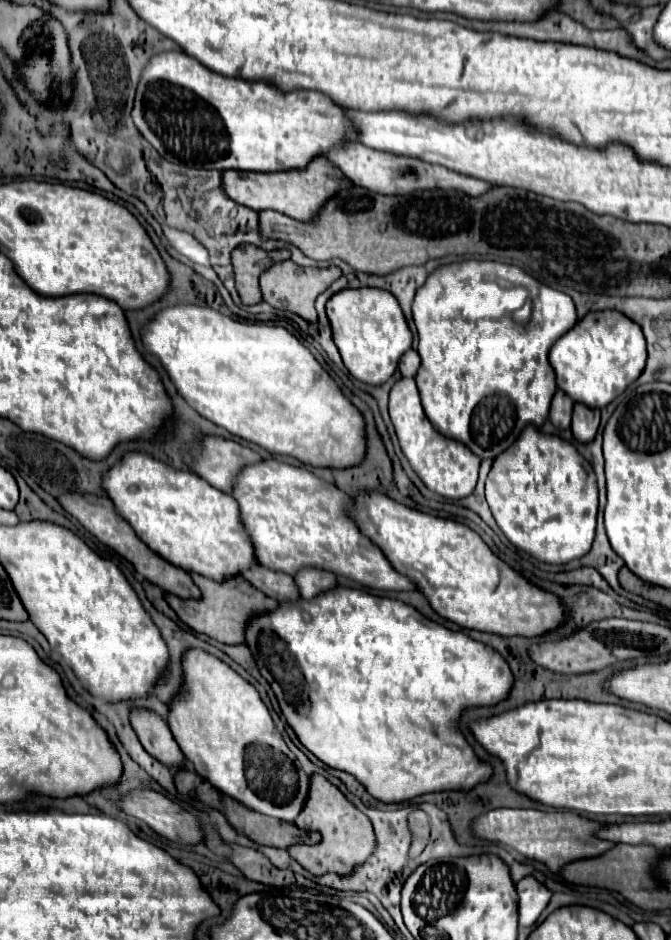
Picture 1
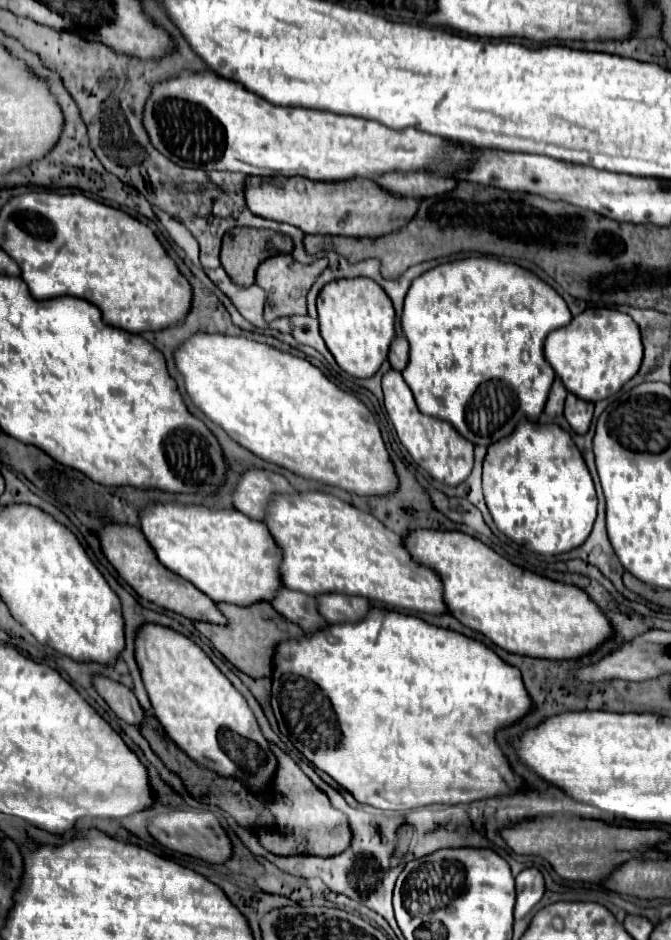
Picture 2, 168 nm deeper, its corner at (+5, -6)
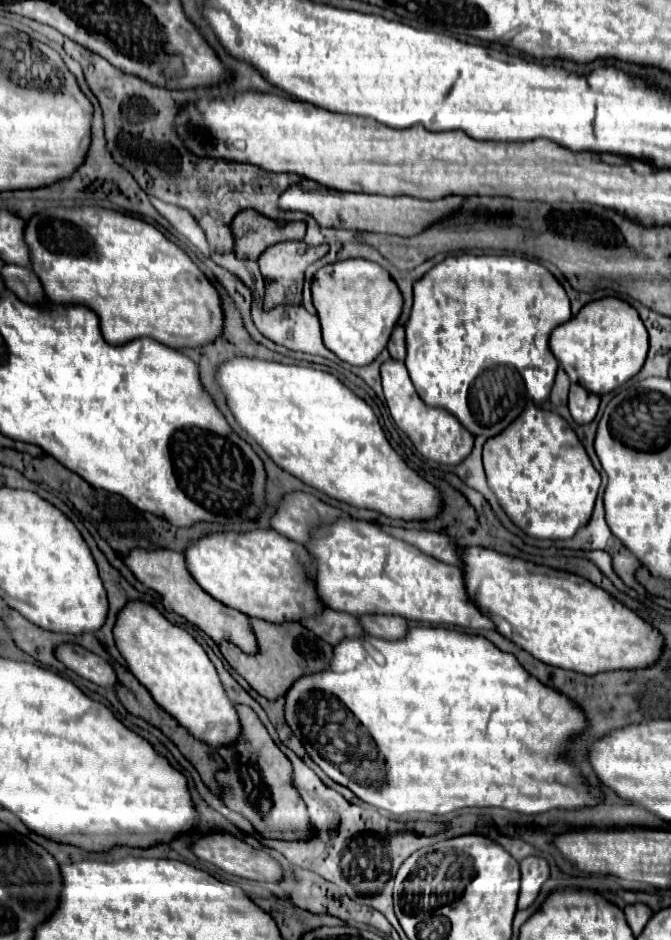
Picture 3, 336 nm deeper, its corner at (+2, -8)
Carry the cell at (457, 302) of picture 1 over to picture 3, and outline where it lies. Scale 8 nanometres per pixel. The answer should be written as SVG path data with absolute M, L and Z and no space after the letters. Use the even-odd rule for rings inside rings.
M448 256L414 286L404 362L428 406L452 412L474 436L492 438L516 420L528 402L542 404L548 398L558 370L548 338L556 326L570 318L566 290L542 264L520 256Z

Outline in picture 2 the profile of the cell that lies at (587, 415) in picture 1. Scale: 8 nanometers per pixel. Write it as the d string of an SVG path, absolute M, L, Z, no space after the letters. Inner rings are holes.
M569 394L565 400L565 418L575 434L585 434L591 426L593 404L579 400L575 394Z

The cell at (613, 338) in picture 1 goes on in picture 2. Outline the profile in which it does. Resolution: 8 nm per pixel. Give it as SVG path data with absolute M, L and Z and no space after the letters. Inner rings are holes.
M585 310L575 316L565 328L559 328L547 336L545 358L571 394L595 404L617 394L623 384L639 372L643 360L639 326L631 316L617 310Z

